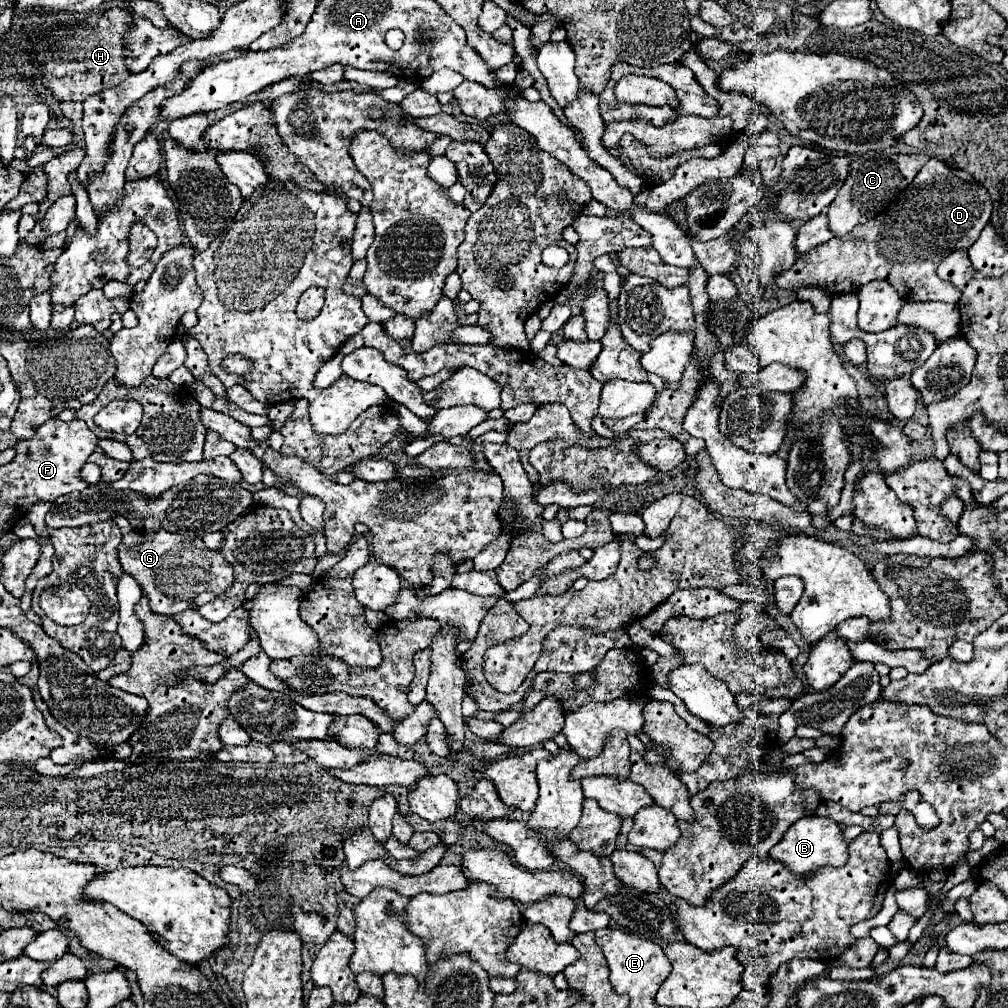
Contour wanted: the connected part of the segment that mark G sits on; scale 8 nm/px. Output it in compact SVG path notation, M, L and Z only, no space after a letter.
M163 528L155 534L147 530L125 534L119 544L119 558L125 572L131 574L139 582L143 594L149 596L151 610L167 616L211 602L215 596L225 592L235 578L233 566L223 558L223 554L205 548L201 538L183 538Z

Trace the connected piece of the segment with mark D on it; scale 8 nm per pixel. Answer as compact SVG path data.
M931 158L915 176L915 180L899 194L899 198L881 212L881 216L875 216L873 220L859 224L853 228L851 234L843 238L831 238L829 242L809 250L805 256L801 256L793 268L777 274L775 284L781 290L795 292L801 286L807 288L821 288L829 296L837 294L849 294L857 292L861 286L869 284L871 280L887 280L903 300L915 300L915 302L925 302L925 300L939 300L939 302L957 302L961 298L961 292L951 284L941 280L935 270L943 258L947 258L953 250L959 248L971 248L973 242L979 238L981 230L989 224L991 218L991 198L987 190L973 180L971 174L963 170L953 170L947 164L943 164L937 158Z

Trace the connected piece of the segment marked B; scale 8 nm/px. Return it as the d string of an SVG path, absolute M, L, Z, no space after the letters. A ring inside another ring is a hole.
M807 816L797 820L783 836L783 840L771 848L769 856L781 864L785 864L785 868L789 868L789 872L793 872L795 876L801 878L809 878L815 870L823 868L823 866L843 866L849 858L847 854L847 840L843 836L843 830L837 822L829 820L829 818L819 818L819 816Z

